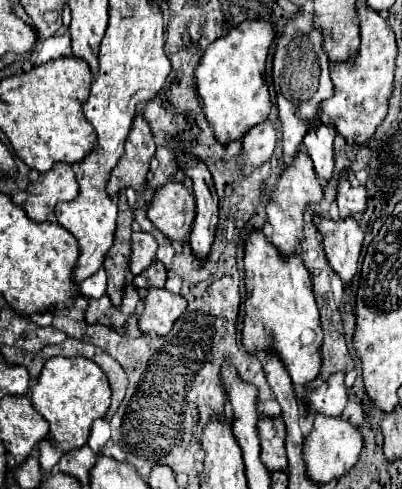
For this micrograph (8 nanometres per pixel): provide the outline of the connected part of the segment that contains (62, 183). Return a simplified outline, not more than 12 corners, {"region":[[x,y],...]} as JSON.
{"region":[[56,163],[30,183],[24,211],[48,221],[54,207],[78,197],[68,163]]}

